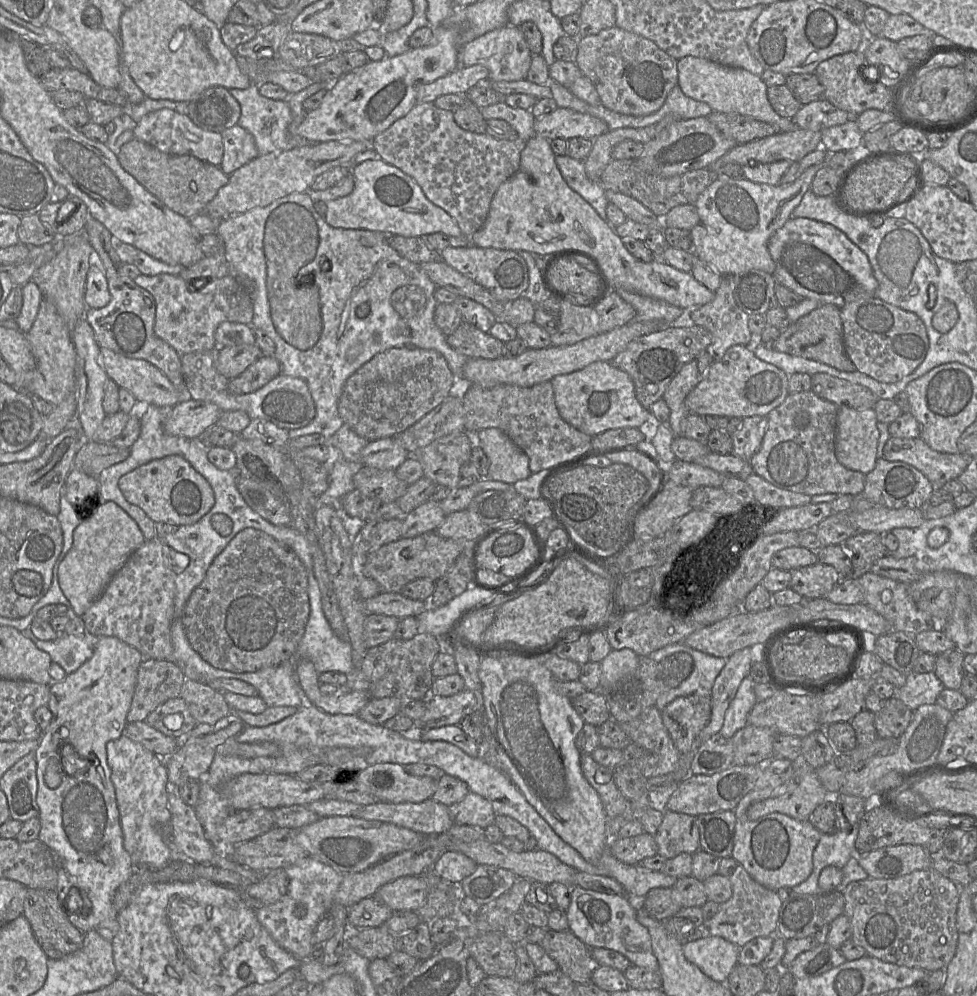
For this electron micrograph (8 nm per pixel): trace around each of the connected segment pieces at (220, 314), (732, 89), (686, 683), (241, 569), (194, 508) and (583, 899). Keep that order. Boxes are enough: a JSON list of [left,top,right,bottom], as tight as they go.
[[134,274,253,355],[677,55,798,132],[606,642,727,722],[180,528,310,673],[119,455,215,525],[566,888,659,972]]

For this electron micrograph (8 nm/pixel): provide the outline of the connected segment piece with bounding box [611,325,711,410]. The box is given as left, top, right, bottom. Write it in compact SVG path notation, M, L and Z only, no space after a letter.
M669 327L633 340L611 363L628 374L633 382L637 400L650 410L656 401L663 398L667 386L681 368L705 352L710 343L711 334L703 327Z

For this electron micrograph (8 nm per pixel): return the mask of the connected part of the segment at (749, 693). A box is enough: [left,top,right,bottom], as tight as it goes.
[720,676,758,738]

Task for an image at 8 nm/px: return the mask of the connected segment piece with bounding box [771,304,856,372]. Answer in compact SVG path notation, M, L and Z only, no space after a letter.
M833 304L821 305L791 323L785 330L781 331L779 338L771 347L791 356L821 362L840 371L856 371L854 363L845 352L840 308Z

